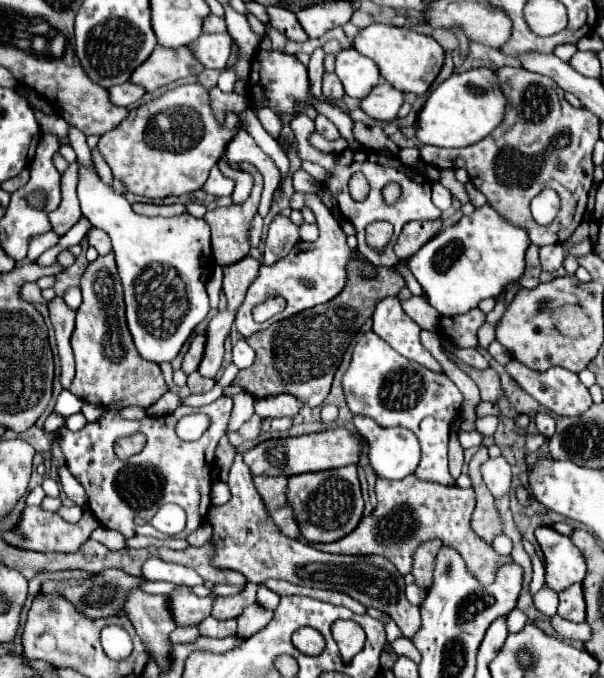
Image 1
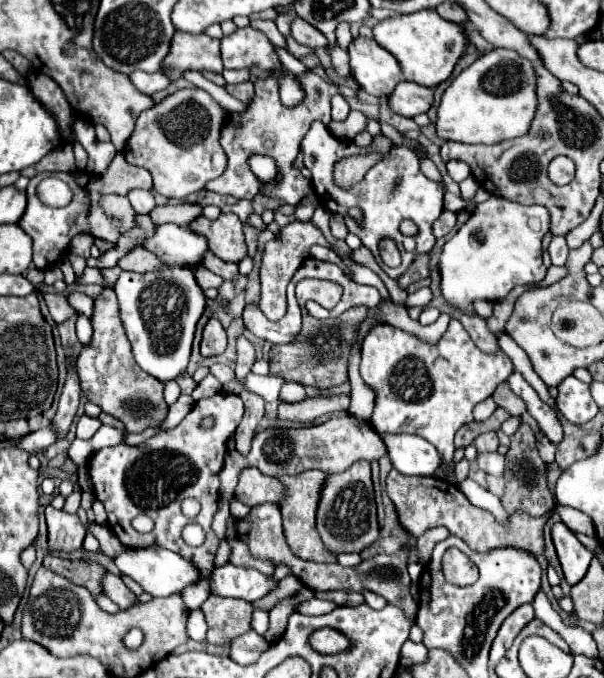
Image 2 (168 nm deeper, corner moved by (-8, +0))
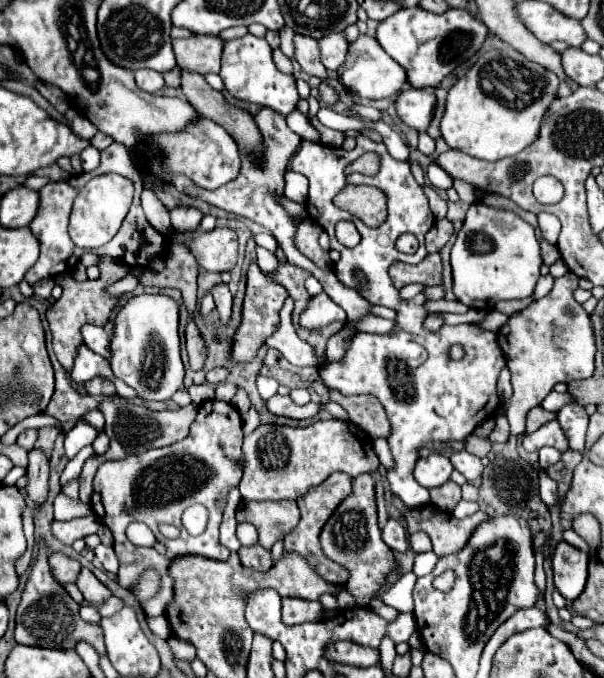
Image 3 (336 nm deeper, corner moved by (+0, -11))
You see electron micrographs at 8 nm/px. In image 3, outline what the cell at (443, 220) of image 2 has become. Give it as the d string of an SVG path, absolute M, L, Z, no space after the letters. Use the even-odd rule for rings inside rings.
M446 218L436 220L434 226L430 228L428 236L426 236L426 250L428 250L428 254L438 252L450 240L450 236L452 236L452 222L446 220Z

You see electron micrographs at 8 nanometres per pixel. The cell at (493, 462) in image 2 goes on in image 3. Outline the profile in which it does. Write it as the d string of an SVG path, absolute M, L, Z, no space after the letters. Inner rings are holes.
M466 450L452 452L450 462L452 462L452 466L454 466L468 482L472 482L472 480L476 480L476 478L482 476L482 468L484 468L484 466L480 464L480 458L468 454Z

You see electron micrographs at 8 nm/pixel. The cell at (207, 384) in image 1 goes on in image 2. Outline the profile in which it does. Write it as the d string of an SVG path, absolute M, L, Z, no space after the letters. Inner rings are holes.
M206 375L206 377L196 385L196 389L192 391L192 397L194 397L194 401L200 401L200 399L206 399L206 397L216 395L220 389L222 389L222 385L218 383L218 379L216 379L214 375Z

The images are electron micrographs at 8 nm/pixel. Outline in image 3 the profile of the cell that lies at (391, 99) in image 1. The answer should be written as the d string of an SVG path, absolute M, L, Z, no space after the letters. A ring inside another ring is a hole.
M412 88L412 90L404 90L398 96L396 112L406 126L416 128L418 132L424 132L432 120L434 104L436 104L434 92L428 92L426 88L420 88L420 90Z

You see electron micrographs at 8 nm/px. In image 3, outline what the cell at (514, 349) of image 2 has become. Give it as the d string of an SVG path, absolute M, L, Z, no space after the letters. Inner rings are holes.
M552 420L548 424L544 424L540 430L536 430L534 434L524 434L522 446L528 452L538 452L544 446L552 446L552 448L556 448L560 452L566 452L568 450L568 440L566 440L558 420Z

